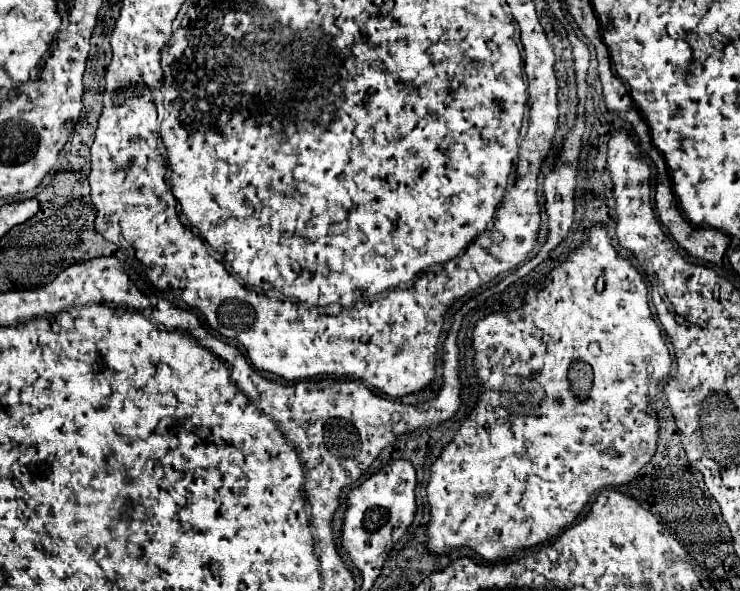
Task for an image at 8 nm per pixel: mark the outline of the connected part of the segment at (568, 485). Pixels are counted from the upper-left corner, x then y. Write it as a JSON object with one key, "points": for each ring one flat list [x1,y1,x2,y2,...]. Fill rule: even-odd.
{"points":[[594,226,584,244,568,256,564,264,552,270,552,282,544,290,530,290,524,298,524,306,520,310,512,312,496,312,486,318,482,318,472,336,472,344,476,350,474,366,476,376,484,384,484,392,480,396,478,406,474,412,464,420,460,430,456,432,454,440,442,450,442,456,432,464,432,476,428,484,428,500,432,504,432,520,428,526,428,548,430,552,446,552,448,548,460,548,468,546,474,552,478,552,484,560,498,560,498,558,510,558,518,550,536,546,556,534,560,534,562,528,572,524,578,514,588,504,590,496,604,488,604,486,622,486,636,478,640,468,650,462,650,458,656,452,656,440,658,440,658,422,656,422,656,394,658,384,662,378,670,372,670,352,664,344,664,338,660,334,658,324,652,320,650,308,648,308,648,290,642,280,642,274,632,266,632,262,620,258,610,244,610,238,606,230,600,226]]}

